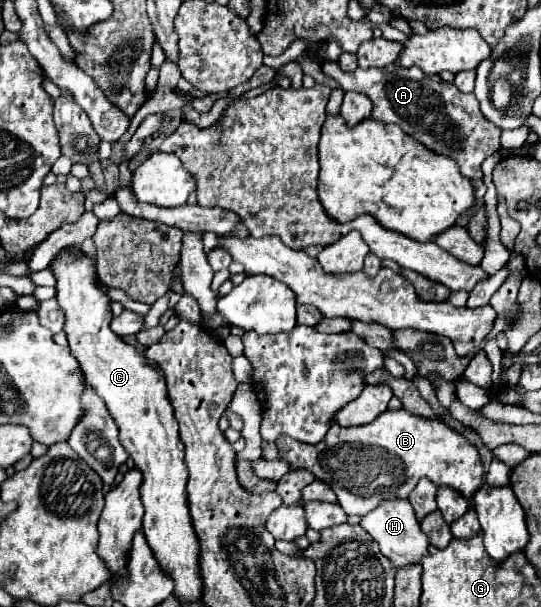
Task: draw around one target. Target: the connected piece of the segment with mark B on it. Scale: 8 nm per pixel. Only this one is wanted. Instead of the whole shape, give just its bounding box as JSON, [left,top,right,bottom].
[276,410,484,516]

